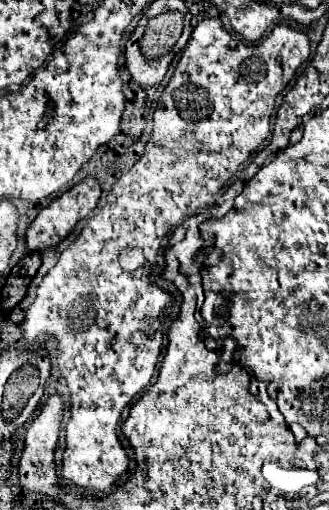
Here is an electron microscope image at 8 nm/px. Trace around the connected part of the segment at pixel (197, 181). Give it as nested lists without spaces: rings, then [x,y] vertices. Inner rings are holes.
[[[220,18],[202,20],[194,28],[188,46],[182,52],[182,58],[174,70],[174,76],[170,78],[168,86],[160,96],[160,106],[154,112],[152,138],[146,144],[144,156],[118,178],[118,182],[106,196],[106,206],[86,220],[80,236],[62,252],[56,266],[44,276],[42,284],[38,286],[38,296],[26,312],[24,340],[28,346],[32,346],[44,342],[44,336],[54,336],[58,342],[58,366],[68,382],[72,396],[72,416],[66,424],[62,476],[72,480],[74,484],[90,492],[108,490],[128,470],[128,456],[118,440],[118,422],[122,410],[130,404],[130,400],[150,384],[162,346],[162,340],[158,340],[160,334],[148,332],[150,324],[160,316],[160,312],[170,304],[170,300],[156,300],[154,296],[150,296],[150,300],[146,302],[142,300],[142,296],[138,298],[136,294],[134,300],[132,296],[124,298],[128,290],[132,294],[132,290],[140,288],[140,284],[130,286],[116,280],[116,276],[122,274],[116,264],[120,250],[128,246],[138,246],[144,250],[146,260],[154,260],[162,238],[180,220],[184,220],[196,208],[206,206],[214,200],[216,194],[222,192],[230,178],[248,162],[250,154],[266,140],[270,132],[270,116],[276,96],[286,88],[286,84],[308,60],[308,56],[308,36],[300,30],[290,28],[286,22],[278,24],[264,40],[252,44],[232,36],[222,26]]]

